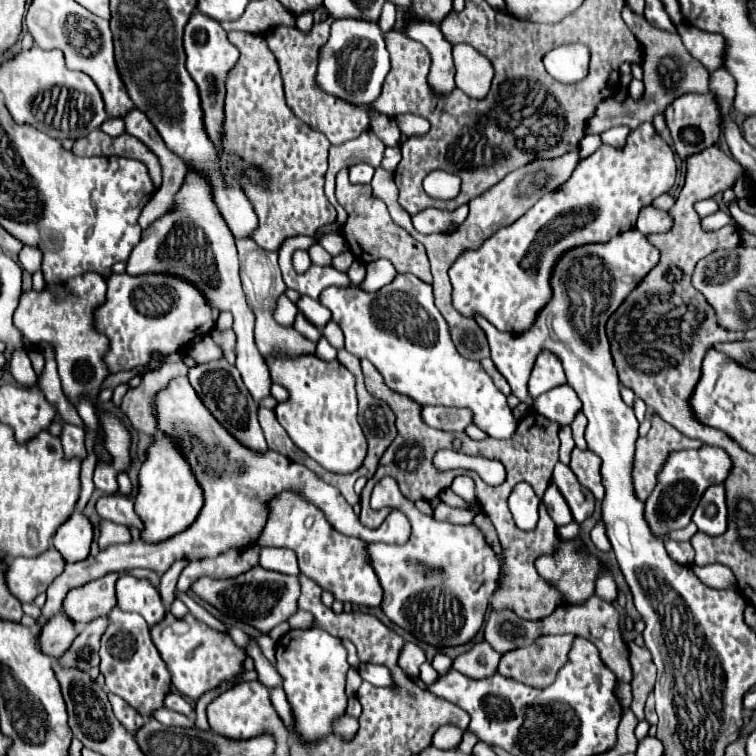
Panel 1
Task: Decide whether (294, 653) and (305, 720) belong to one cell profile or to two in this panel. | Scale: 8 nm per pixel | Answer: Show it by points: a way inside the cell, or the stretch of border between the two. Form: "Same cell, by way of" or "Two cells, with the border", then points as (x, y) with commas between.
Same cell, by way of (296, 664), (313, 685)

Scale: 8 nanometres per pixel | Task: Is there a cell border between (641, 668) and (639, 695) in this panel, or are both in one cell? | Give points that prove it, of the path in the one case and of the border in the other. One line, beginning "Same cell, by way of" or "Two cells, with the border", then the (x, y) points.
Same cell, by way of (642, 682)

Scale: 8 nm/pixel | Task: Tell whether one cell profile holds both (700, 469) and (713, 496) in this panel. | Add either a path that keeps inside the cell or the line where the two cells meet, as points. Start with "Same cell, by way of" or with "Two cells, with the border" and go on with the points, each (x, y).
Two cells, with the border (691, 522), (694, 509), (696, 508), (696, 505), (698, 504), (700, 497), (704, 494), (705, 488), (711, 487), (713, 484), (723, 484)

